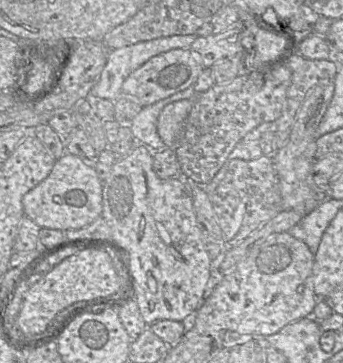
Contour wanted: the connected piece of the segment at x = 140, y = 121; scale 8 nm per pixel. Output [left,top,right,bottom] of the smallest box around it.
[130,86,195,151]

